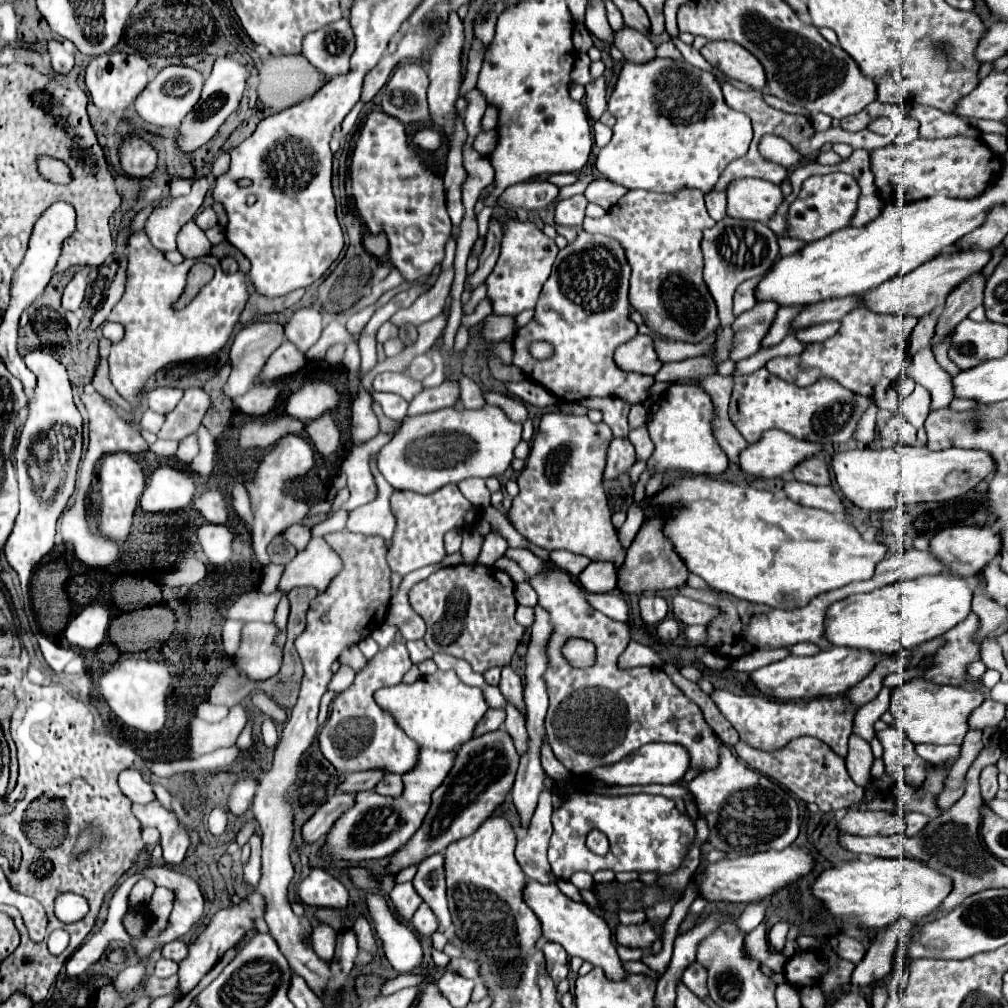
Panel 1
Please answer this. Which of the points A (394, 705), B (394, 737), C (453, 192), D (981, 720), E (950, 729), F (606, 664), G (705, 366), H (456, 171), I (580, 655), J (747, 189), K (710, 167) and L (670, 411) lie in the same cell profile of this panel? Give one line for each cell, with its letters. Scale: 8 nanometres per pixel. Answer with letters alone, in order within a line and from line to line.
A
B
C H
D
E
F
G
I
J
K
L

